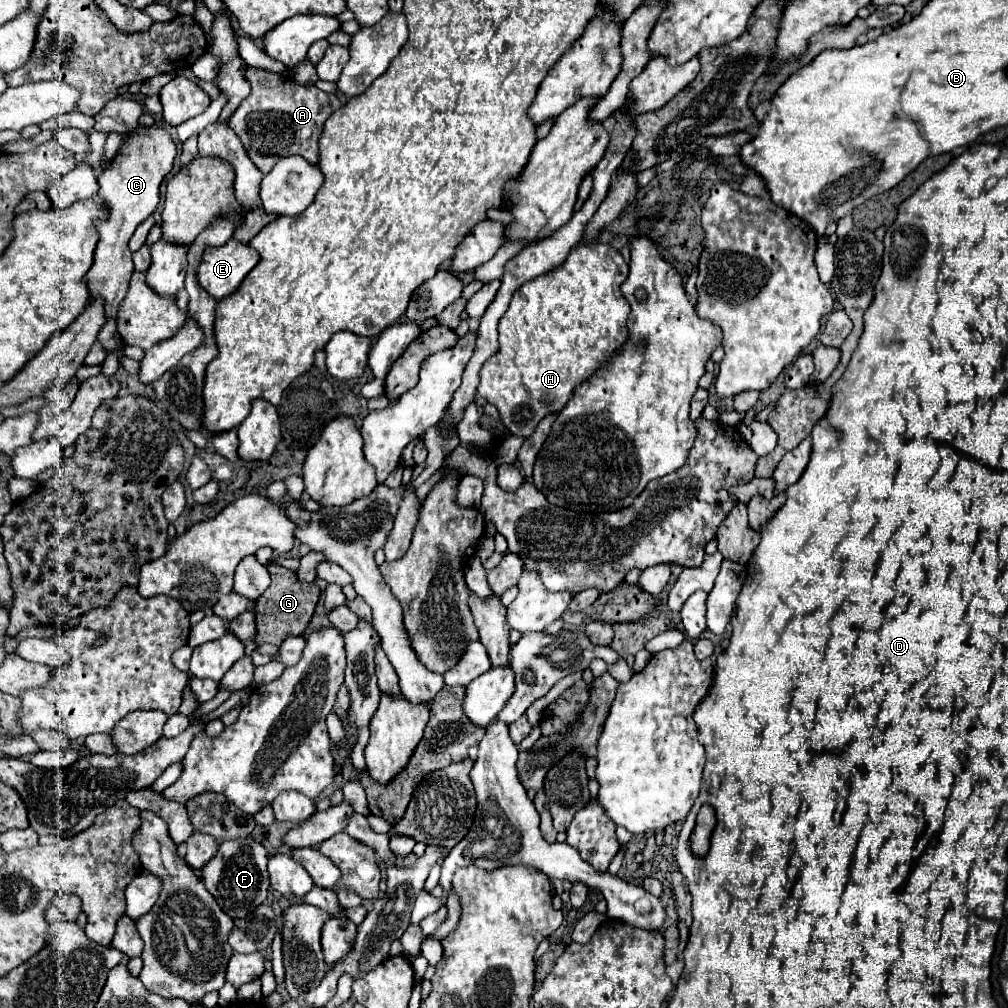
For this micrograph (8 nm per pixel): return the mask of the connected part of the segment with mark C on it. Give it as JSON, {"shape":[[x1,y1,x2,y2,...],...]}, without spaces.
{"shape":[[154,124,154,126,138,126,126,138,118,156,110,162,110,166,98,176,100,192,98,196,108,204,108,220,96,222,100,232,100,240,94,252,94,264,86,274,86,284,90,296,102,296,106,300,106,318,116,318,118,306,126,296,130,274,134,272,132,252,128,250,128,240,138,228,142,220,154,214,160,202,160,184,166,174,172,170,176,158,176,144,172,142,170,134]]}

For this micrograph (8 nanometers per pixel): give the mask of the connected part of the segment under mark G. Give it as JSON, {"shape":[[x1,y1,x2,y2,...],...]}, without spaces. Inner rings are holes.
{"shape":[[270,564,268,566,268,572,272,576,272,584,270,588,256,600,256,624,258,624,258,632,256,632,256,642,258,644,276,644,280,646,280,642,284,642,284,638,288,636,300,636,312,614,314,614,314,608,318,604,318,598,320,598,320,588,312,582,312,584,306,584,306,582,300,582,296,578,296,572,292,570,286,570,282,566,276,566,276,564]]}

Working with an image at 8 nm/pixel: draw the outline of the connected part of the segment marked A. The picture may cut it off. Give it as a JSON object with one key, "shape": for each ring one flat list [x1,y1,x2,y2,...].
{"shape":[[248,66,244,74,250,82,250,96,240,102,236,114,228,120,228,126,240,136,250,160,262,174,268,174,272,166,288,156,298,154,308,162,318,164,318,140,324,132,324,122,332,112,342,108,342,102,334,94,326,94,316,86,300,86,292,78]]}

